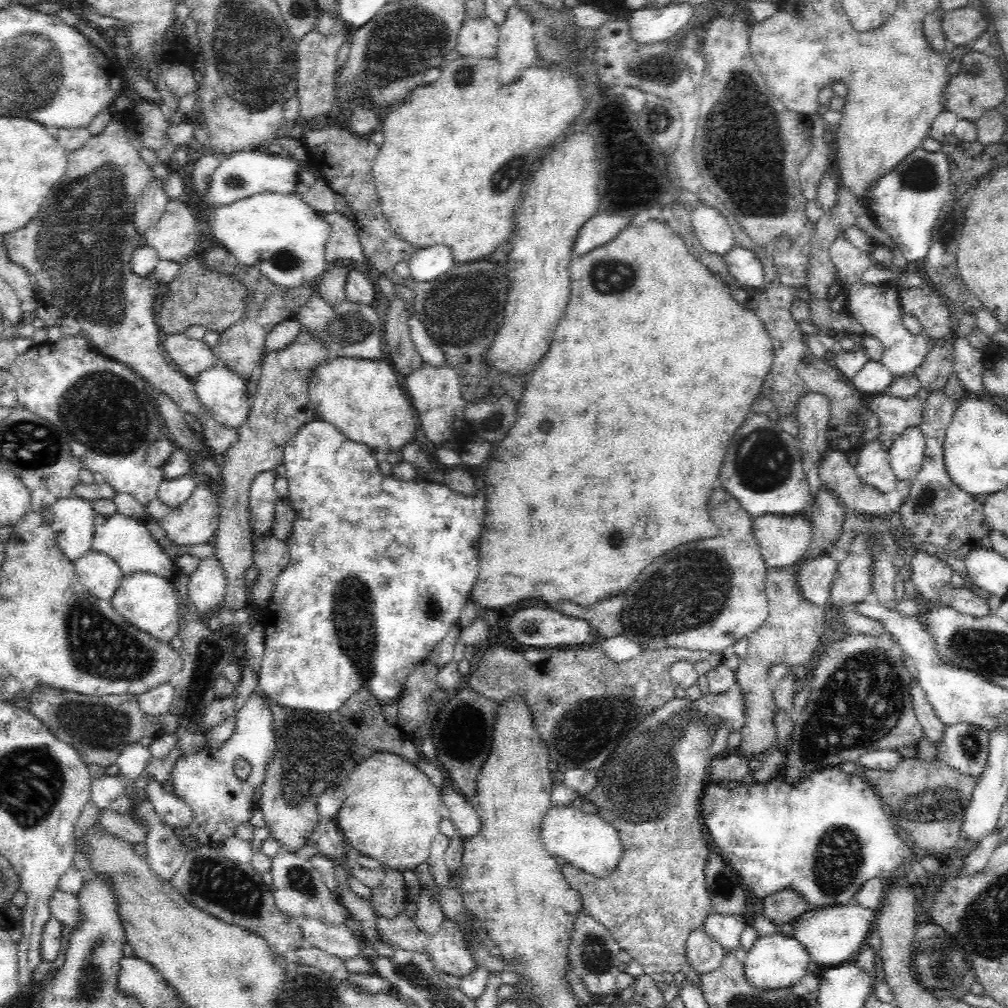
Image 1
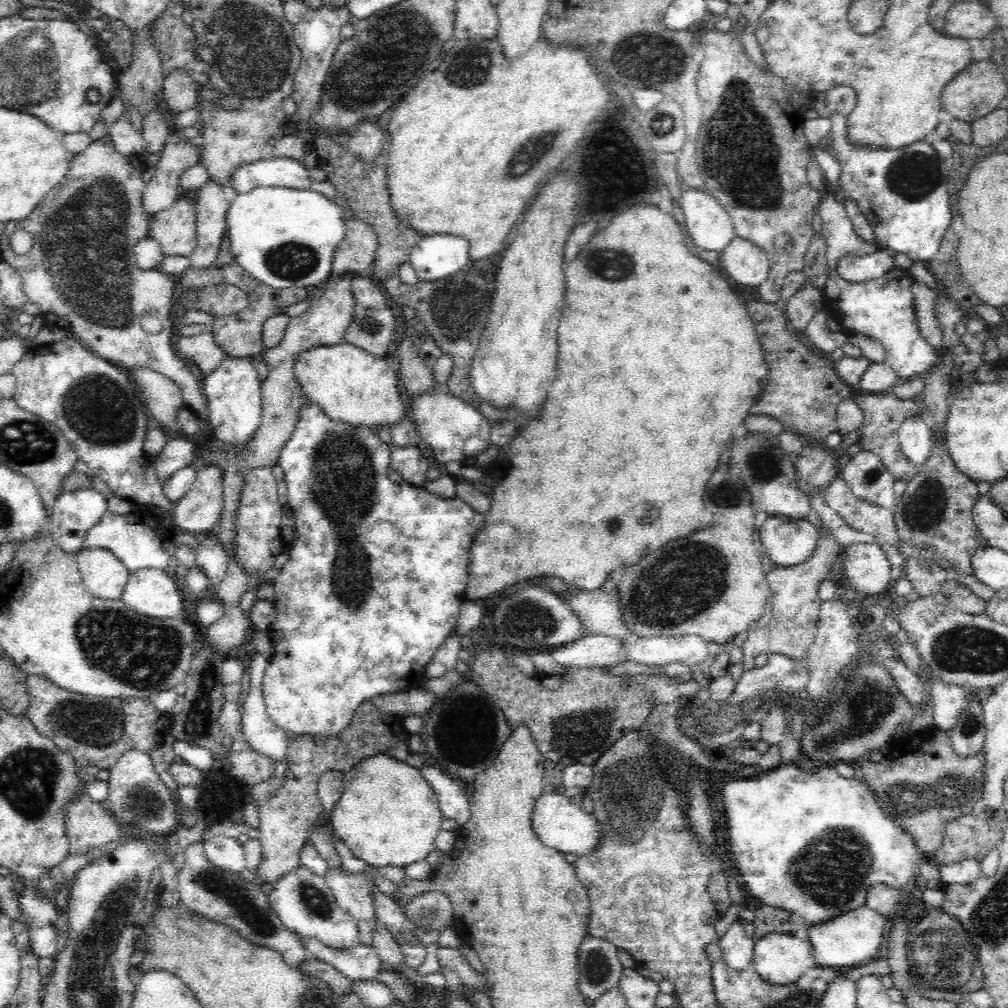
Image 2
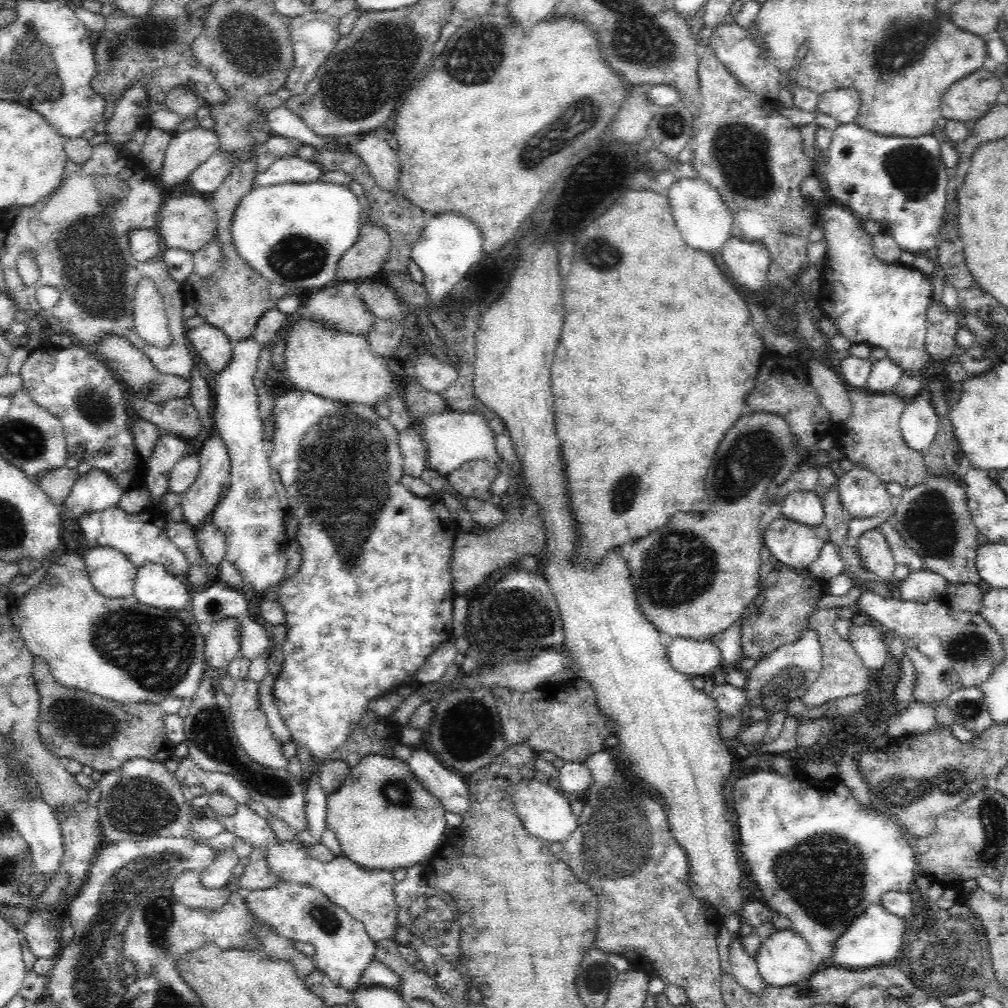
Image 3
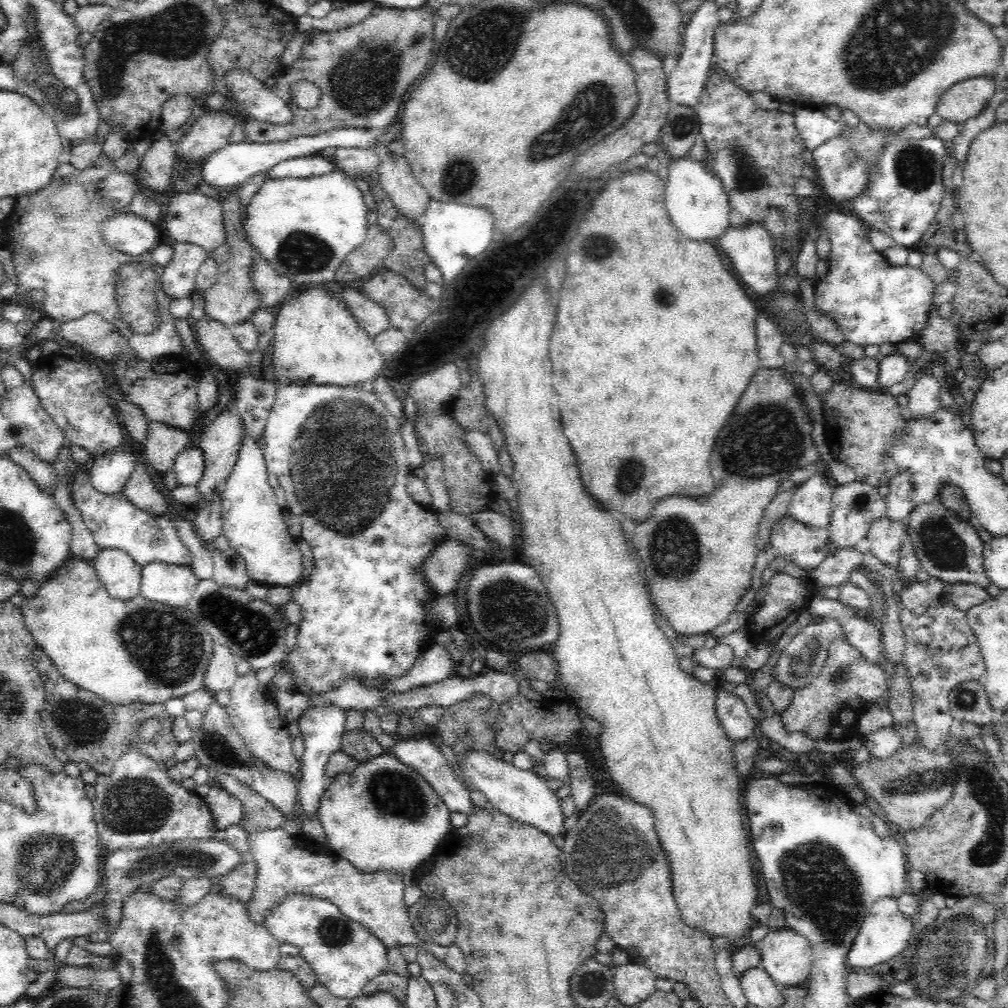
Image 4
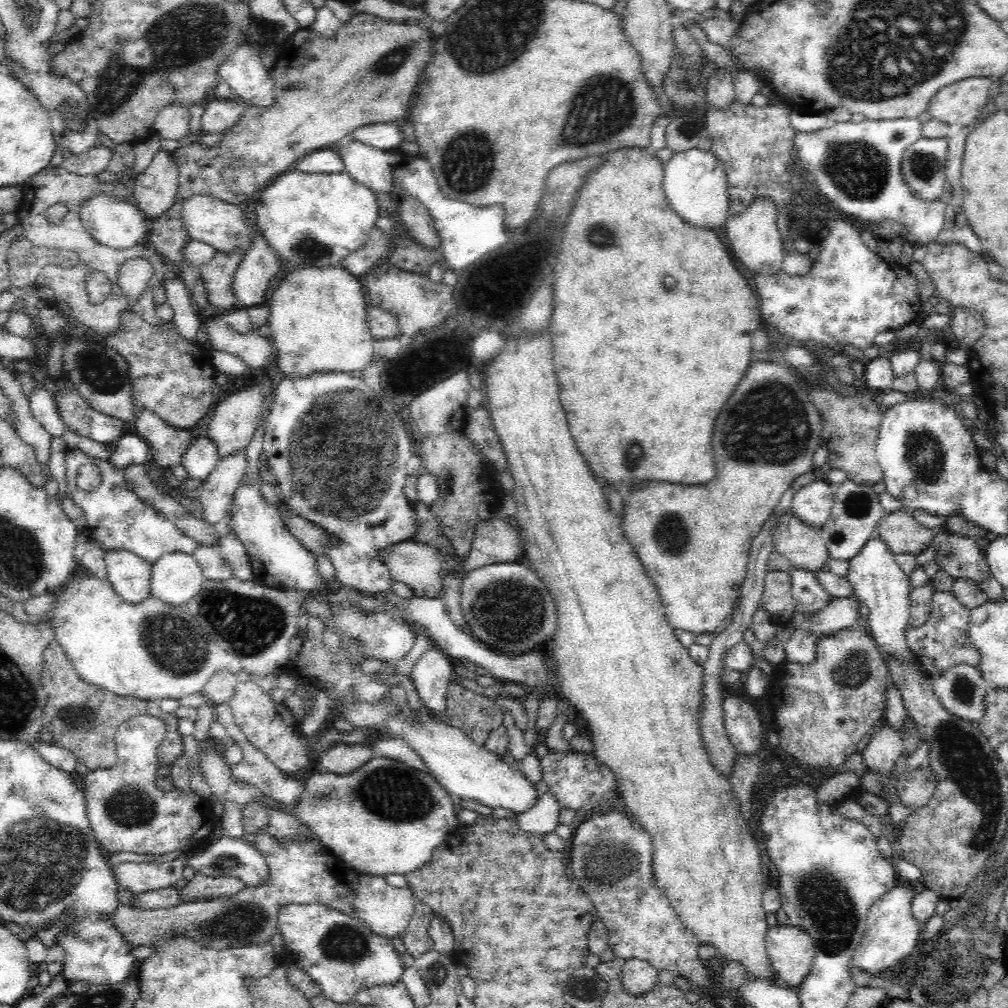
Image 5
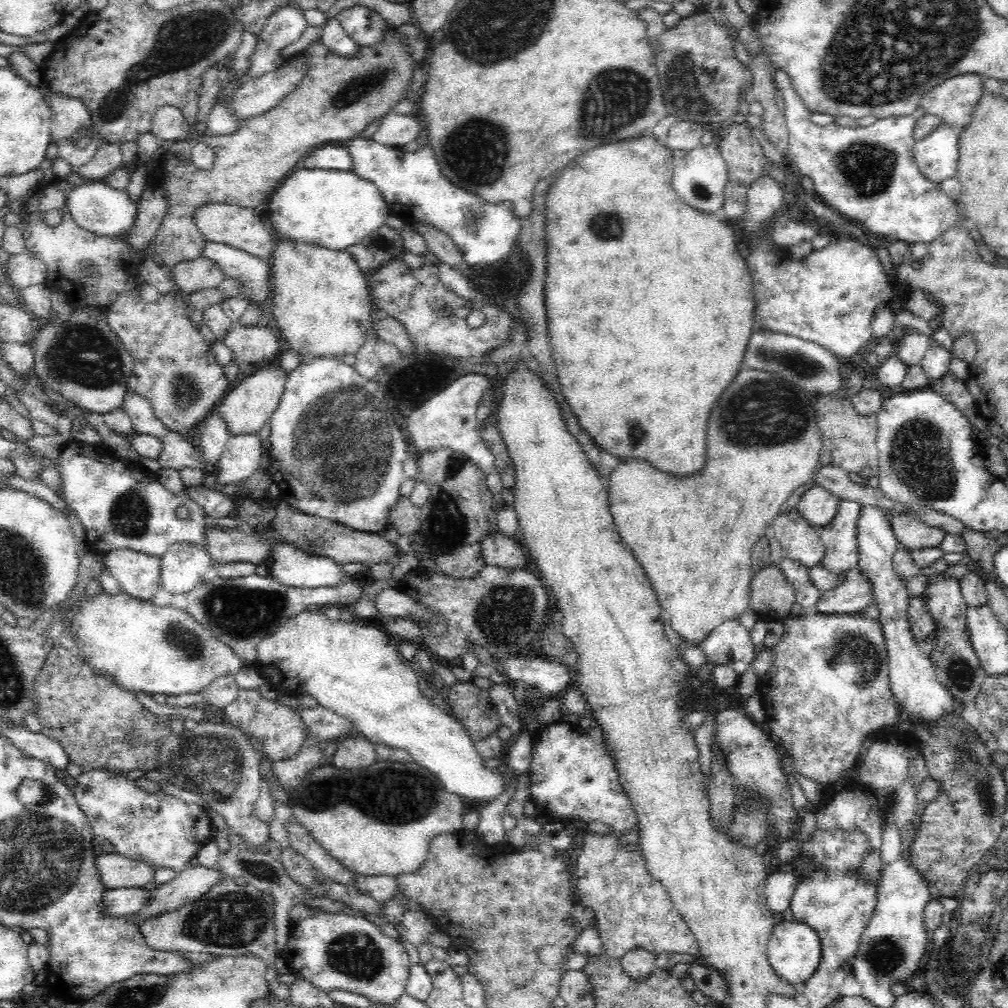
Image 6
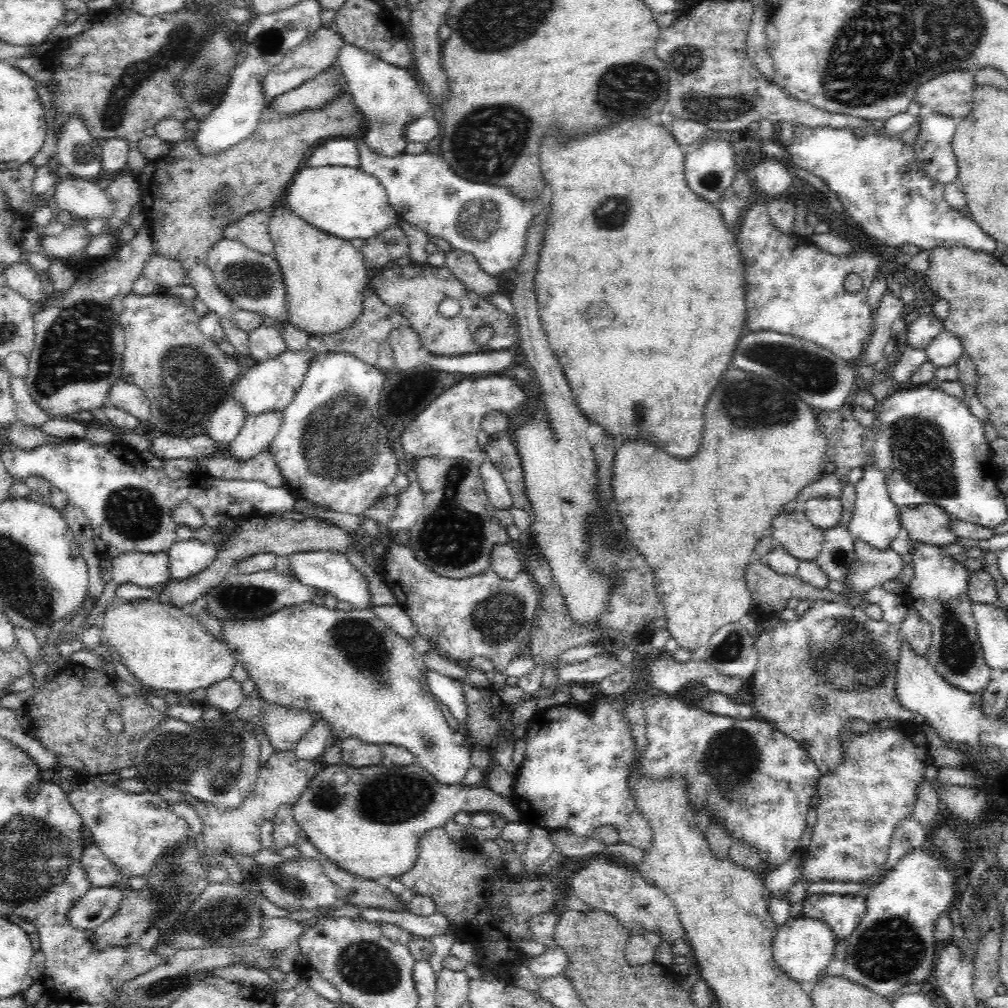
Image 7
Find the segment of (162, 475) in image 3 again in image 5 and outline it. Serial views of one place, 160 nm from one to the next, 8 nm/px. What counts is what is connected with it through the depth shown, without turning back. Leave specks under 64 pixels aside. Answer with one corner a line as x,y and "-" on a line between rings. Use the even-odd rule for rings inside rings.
147,408
134,414
136,434
150,447
152,462
164,469
181,466
184,453
192,444
192,434
166,424
157,414

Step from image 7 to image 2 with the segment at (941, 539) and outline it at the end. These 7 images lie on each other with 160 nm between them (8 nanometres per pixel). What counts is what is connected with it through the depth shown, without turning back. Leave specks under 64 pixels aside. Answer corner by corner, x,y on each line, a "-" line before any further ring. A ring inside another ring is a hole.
858,542
843,548
844,575
840,584
863,595
885,596
891,588
891,564
878,543

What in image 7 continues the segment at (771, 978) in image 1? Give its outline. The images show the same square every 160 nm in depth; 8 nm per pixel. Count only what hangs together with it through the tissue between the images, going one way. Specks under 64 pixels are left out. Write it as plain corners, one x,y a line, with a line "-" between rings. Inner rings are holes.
797,916
778,927
773,946
775,964
796,982
816,982
825,976
824,970
836,952
836,935
823,920

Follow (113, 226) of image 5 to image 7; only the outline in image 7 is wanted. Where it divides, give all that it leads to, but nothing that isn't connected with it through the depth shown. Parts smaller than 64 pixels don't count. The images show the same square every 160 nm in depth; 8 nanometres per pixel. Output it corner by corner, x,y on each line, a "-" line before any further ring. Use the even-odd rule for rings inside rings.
58,173
51,199
60,211
87,219
106,219
113,216
113,203
95,182
75,179

